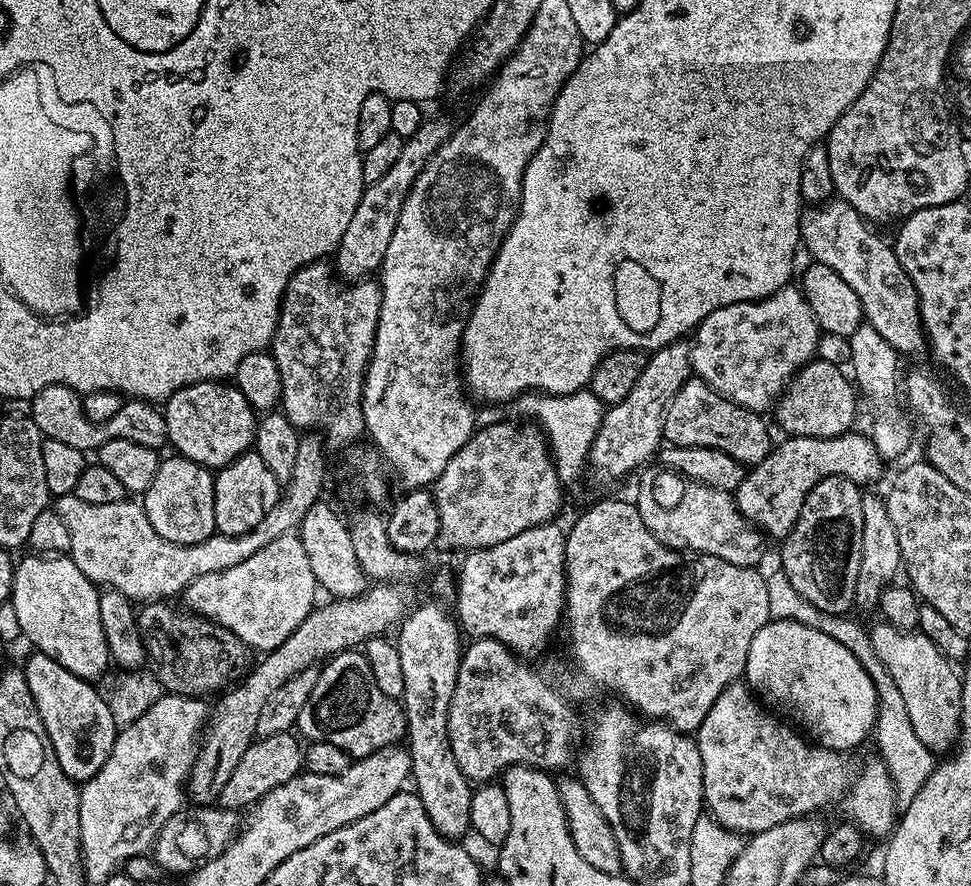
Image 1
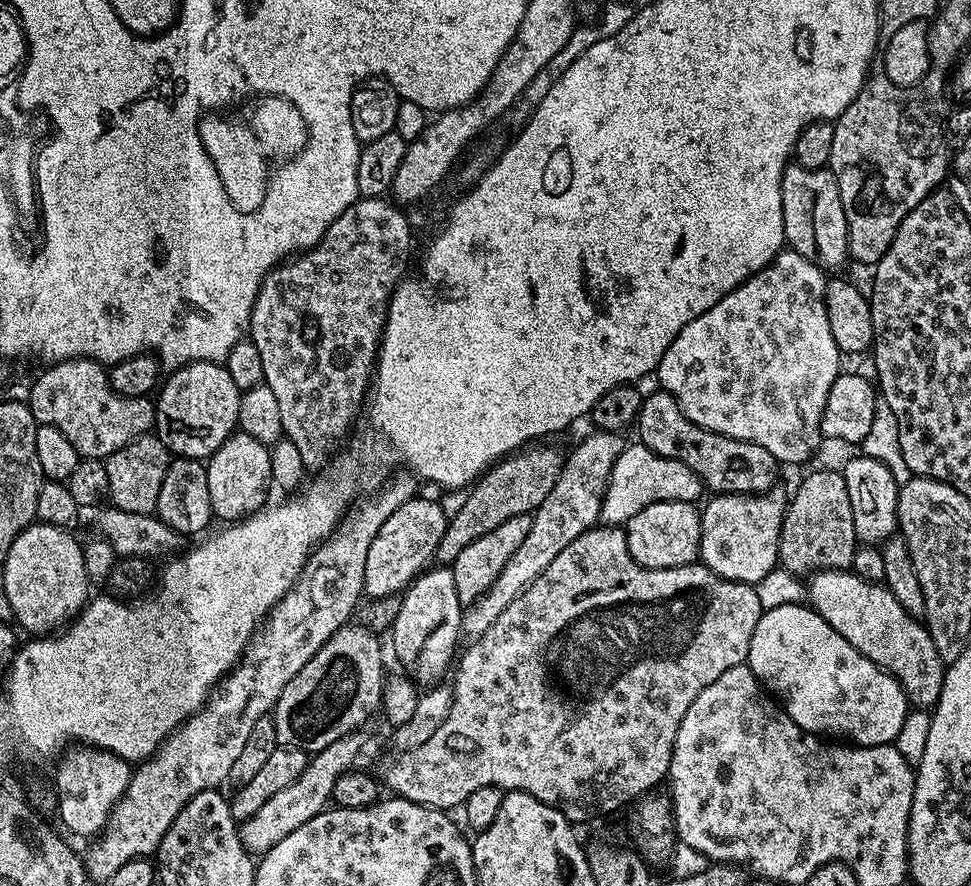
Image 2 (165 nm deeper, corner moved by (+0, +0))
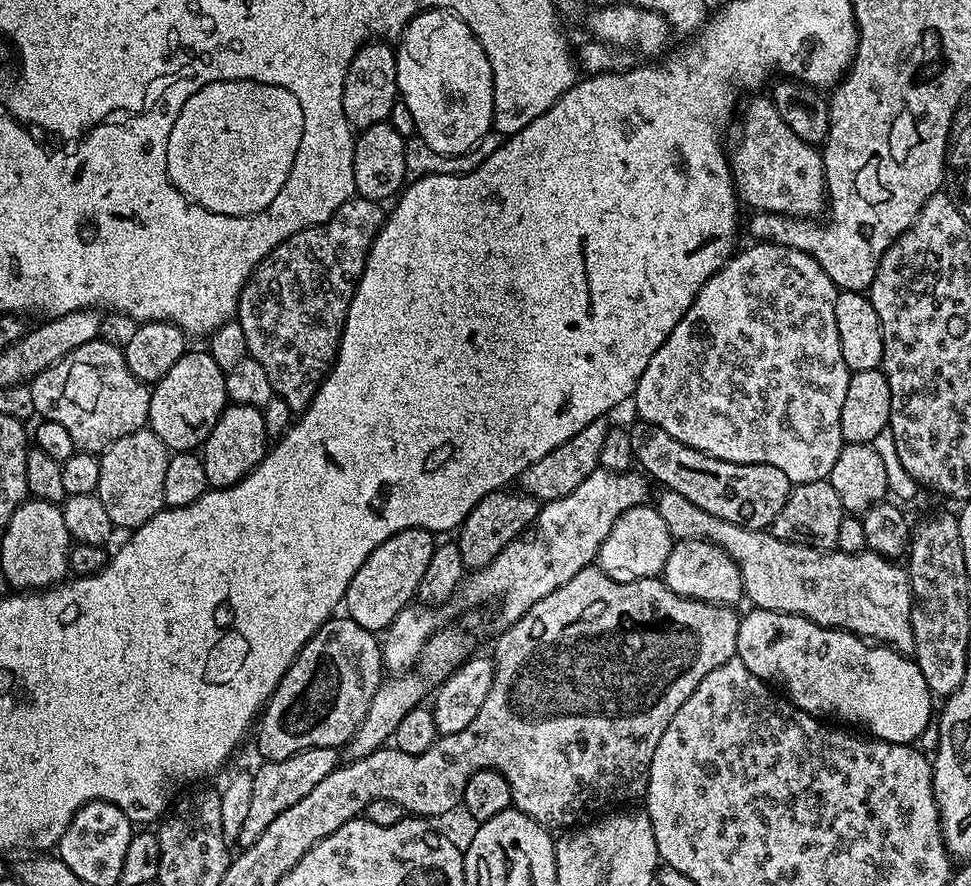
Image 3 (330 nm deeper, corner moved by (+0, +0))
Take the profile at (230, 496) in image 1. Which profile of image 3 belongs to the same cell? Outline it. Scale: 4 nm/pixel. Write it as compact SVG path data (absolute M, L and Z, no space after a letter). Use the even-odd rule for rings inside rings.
M229 403L202 446L209 485L212 488L228 488L237 484L260 465L269 447L270 438L264 432L263 411L254 406Z

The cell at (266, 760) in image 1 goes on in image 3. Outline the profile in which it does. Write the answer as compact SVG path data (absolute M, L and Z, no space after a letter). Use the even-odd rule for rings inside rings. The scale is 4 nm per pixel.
M307 748L290 758L261 763L259 765L261 768L255 769L252 778L254 791L246 822L242 822L239 847L248 848L254 842L258 842L258 834L262 834L262 830L266 830L266 826L270 826L270 822L274 822L274 818L282 814L282 810L306 798L306 794L310 794L310 790L314 790L314 786L318 786L318 782L322 782L326 774L337 768L342 760L340 756L341 753L334 748Z

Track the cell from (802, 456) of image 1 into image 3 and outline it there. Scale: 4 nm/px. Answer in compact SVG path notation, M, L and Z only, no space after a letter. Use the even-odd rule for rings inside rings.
M676 540L670 550L670 558L666 558L662 579L667 588L674 590L674 594L691 600L704 600L707 604L736 606L739 600L745 599L738 566L728 557L726 549L709 540Z

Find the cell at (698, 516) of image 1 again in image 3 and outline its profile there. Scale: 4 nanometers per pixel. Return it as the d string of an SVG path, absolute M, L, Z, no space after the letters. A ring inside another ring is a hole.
M639 504L622 513L618 522L606 534L606 542L602 542L598 567L614 582L634 582L651 576L659 577L666 566L666 558L670 558L674 538L662 518L662 514L654 506Z

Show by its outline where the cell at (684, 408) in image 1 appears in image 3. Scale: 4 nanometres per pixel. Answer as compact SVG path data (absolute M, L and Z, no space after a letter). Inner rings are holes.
M642 419L635 423L627 429L635 463L641 464L639 467L655 483L657 480L667 491L682 494L682 498L706 510L706 514L714 514L714 518L722 518L743 528L764 530L772 525L774 518L778 518L778 510L786 506L786 498L794 485L782 470L778 470L778 466L726 462L686 446L678 442L678 438L670 438L662 426L654 426Z

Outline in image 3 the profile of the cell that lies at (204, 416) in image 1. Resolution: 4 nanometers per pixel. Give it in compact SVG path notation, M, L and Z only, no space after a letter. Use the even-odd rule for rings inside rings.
M188 350L151 389L148 424L173 453L191 452L206 442L229 403L223 370L206 350Z

